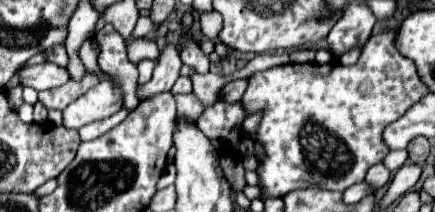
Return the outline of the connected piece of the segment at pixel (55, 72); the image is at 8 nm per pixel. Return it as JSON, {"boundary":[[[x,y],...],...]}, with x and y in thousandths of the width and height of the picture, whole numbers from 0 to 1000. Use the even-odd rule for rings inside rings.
{"boundary":[[[124,297],[60,307],[60,316],[41,325],[37,354],[46,363],[46,401],[51,410],[78,410],[83,429],[138,410],[138,401],[147,401],[161,373],[156,335],[147,316],[124,307]]]}

